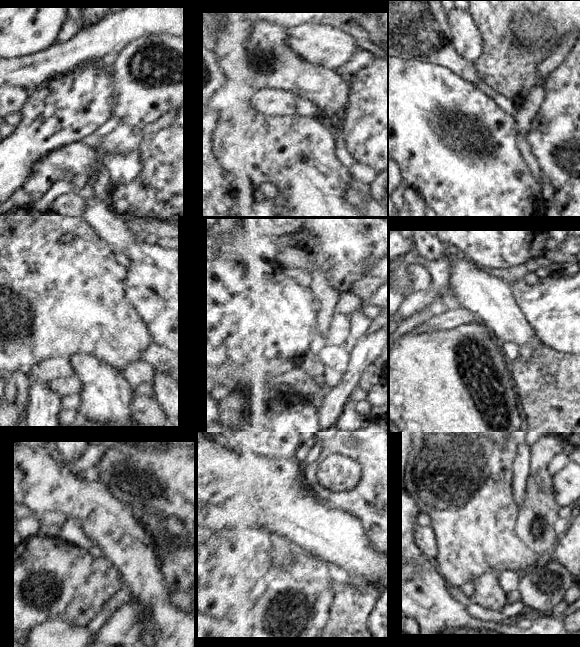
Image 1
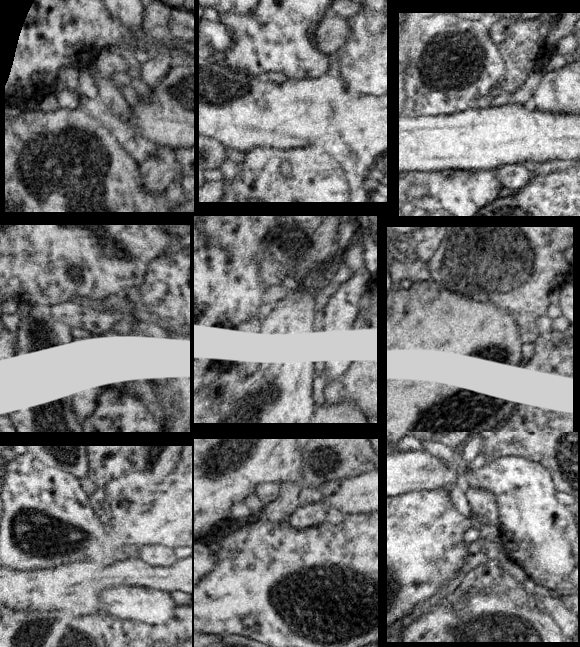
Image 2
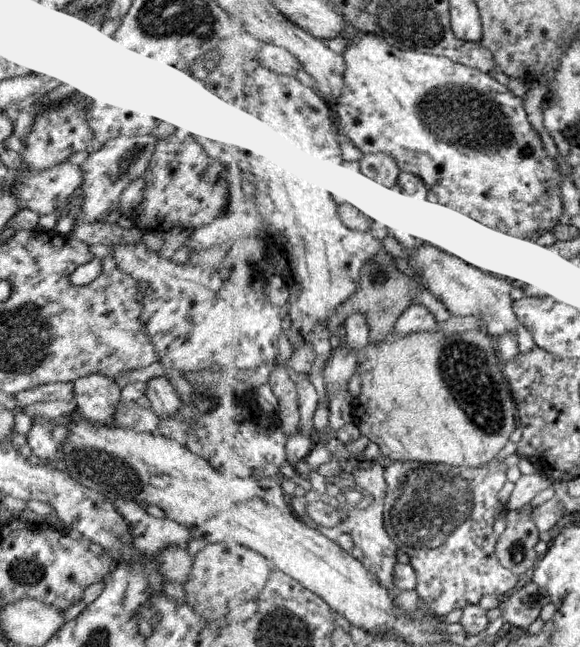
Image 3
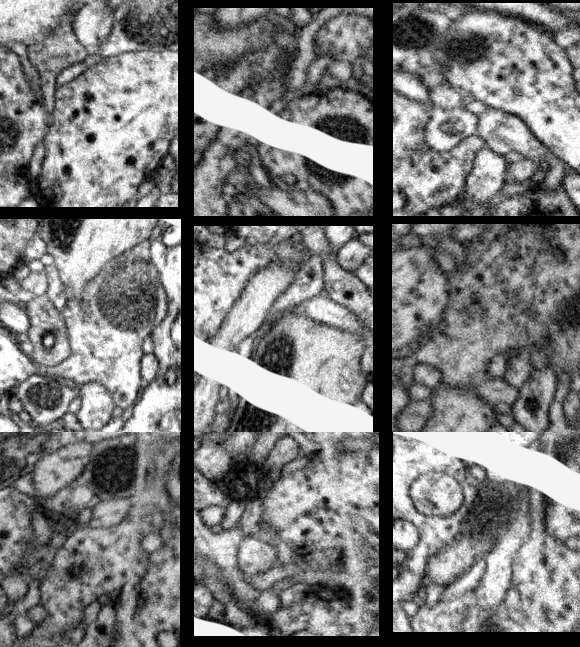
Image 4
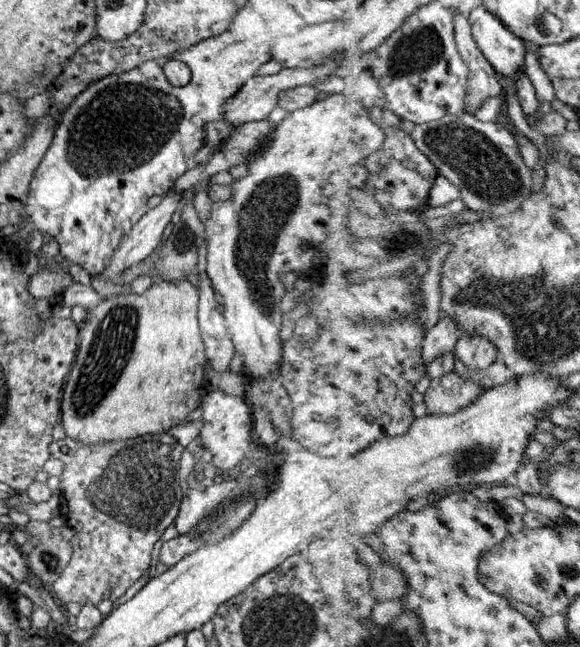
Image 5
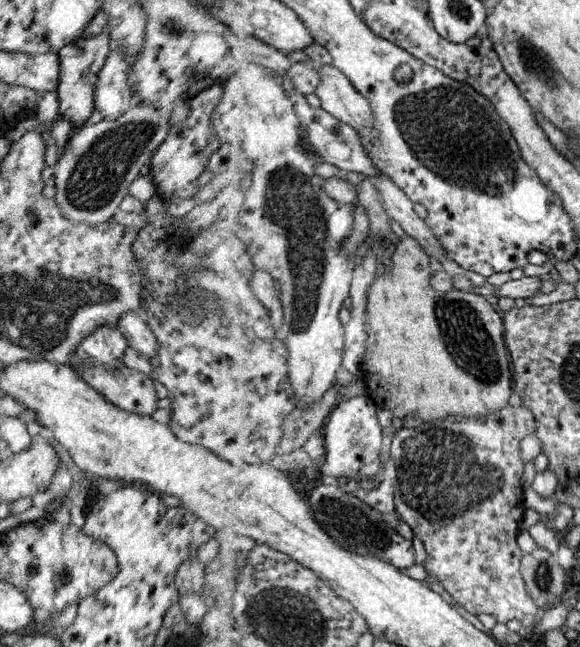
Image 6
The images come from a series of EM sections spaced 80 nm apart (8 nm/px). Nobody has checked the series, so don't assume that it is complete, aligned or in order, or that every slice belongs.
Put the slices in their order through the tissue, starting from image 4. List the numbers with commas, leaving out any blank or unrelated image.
4, 1, 3, 2, 5, 6

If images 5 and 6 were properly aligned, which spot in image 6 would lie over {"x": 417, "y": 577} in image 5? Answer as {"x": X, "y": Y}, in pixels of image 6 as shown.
{"x": 163, "y": 568}

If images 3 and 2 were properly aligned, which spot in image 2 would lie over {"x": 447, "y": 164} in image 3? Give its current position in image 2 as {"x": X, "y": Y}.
{"x": 333, "y": 554}

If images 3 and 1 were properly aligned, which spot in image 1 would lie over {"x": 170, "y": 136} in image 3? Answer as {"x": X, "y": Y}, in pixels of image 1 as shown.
{"x": 165, "y": 136}

